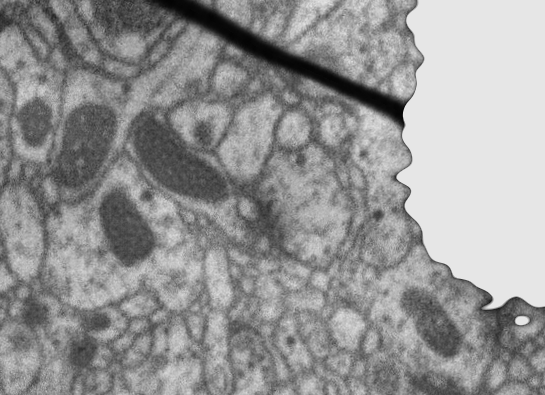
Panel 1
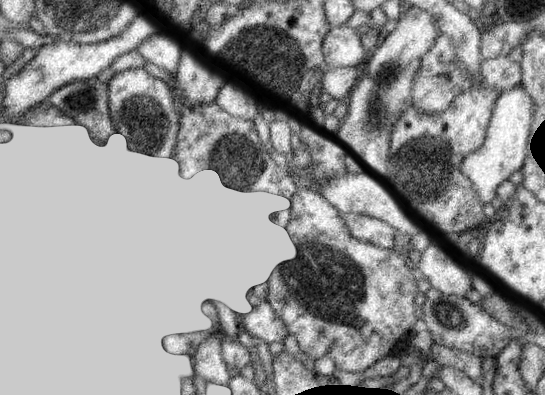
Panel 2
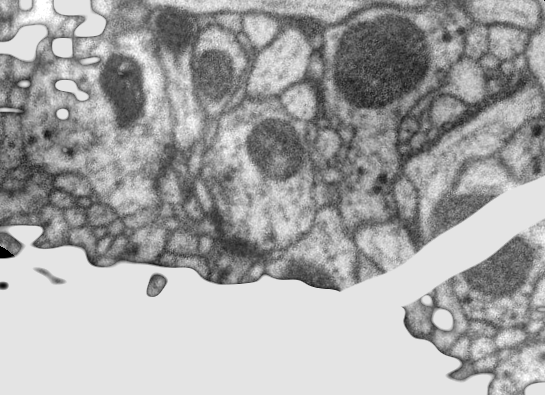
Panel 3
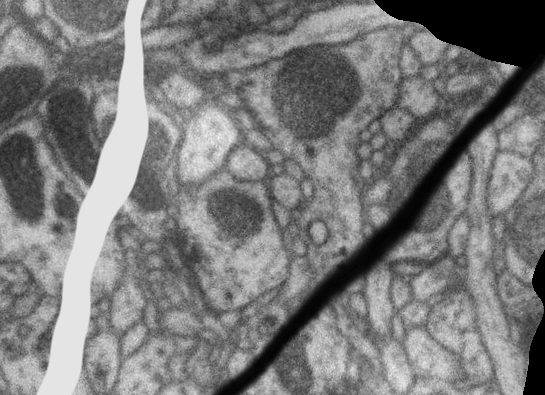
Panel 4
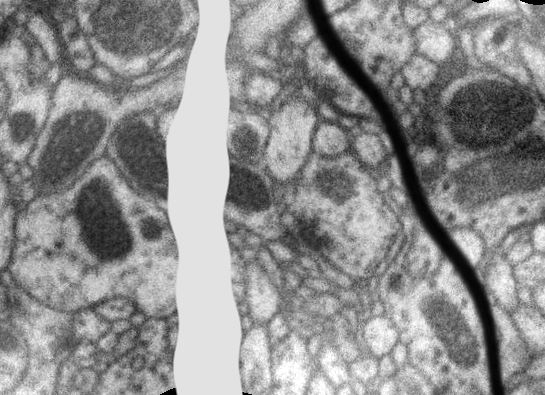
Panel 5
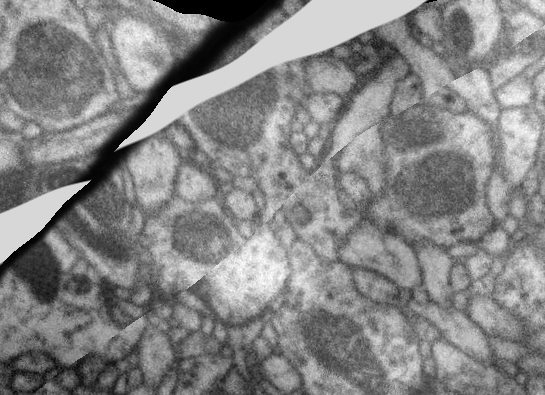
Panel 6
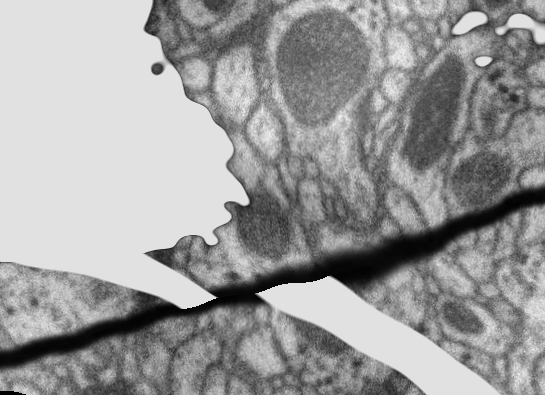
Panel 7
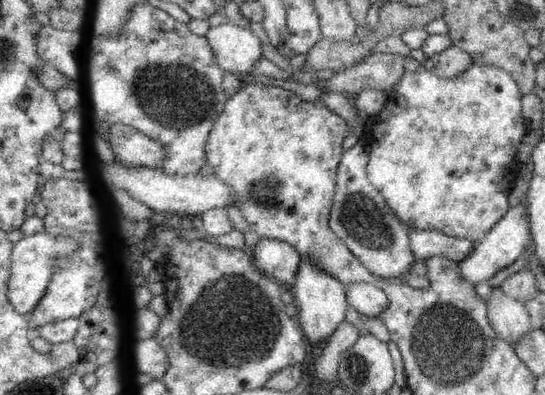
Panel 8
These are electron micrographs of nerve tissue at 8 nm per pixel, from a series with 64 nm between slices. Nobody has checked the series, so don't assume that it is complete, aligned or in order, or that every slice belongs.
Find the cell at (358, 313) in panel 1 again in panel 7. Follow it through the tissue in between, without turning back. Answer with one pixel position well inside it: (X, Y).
(261, 354)

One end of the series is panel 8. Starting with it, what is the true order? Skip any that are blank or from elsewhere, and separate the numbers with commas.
8, 7, 2, 3, 6, 4, 5, 1

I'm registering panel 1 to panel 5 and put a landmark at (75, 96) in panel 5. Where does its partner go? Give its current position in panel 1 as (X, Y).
(81, 88)

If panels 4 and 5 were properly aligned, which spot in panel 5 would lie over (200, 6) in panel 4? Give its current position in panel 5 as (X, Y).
(255, 1)

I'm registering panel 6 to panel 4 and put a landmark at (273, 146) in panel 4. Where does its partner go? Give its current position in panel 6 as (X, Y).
(213, 160)

